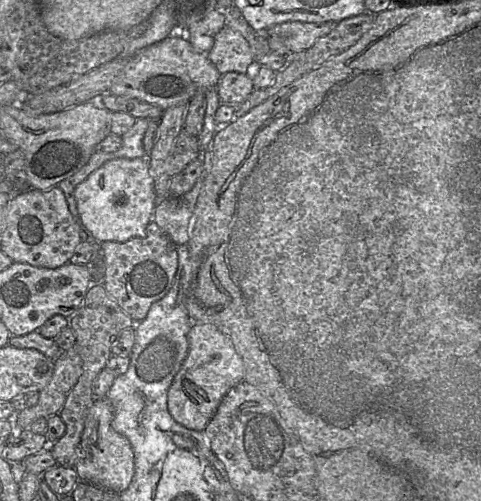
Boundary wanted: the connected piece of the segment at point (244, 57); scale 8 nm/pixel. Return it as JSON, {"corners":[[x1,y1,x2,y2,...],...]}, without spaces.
{"corners":[[227,25,215,35,214,44,207,56,221,75,228,72,246,73,254,61,247,40]]}

